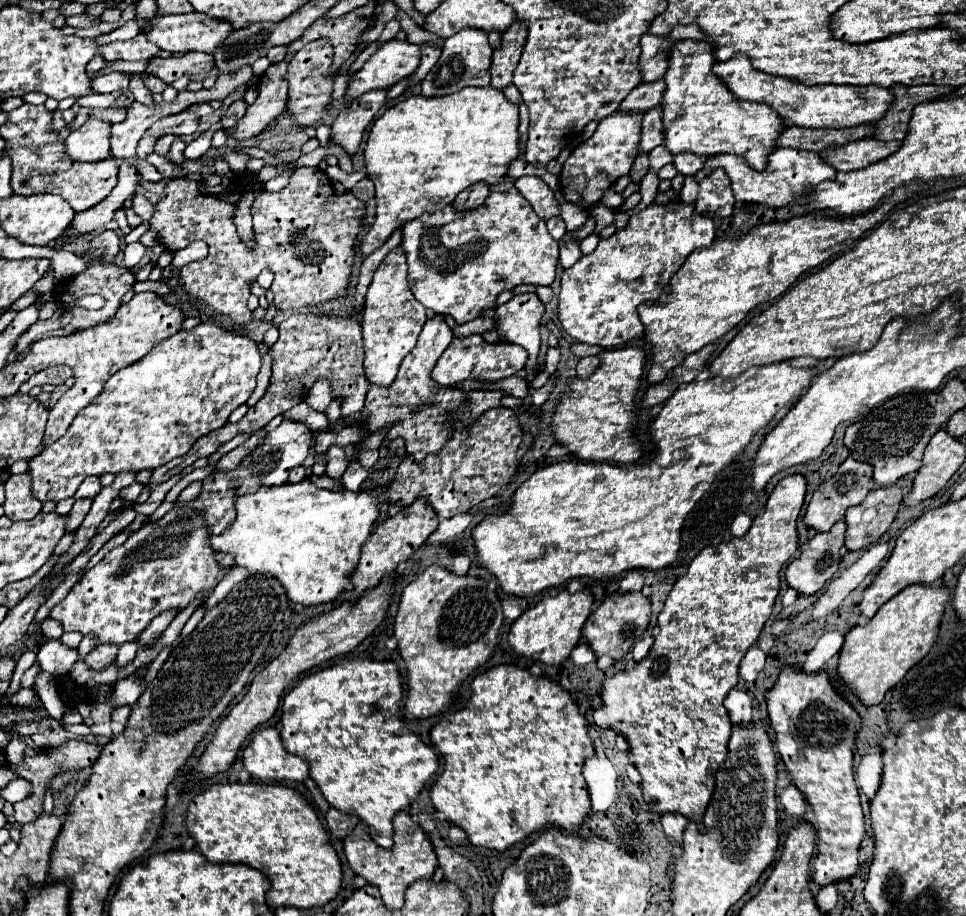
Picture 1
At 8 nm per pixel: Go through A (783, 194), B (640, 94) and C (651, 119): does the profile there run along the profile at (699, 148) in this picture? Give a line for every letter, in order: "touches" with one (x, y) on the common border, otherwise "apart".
A: touches (744, 159)
B: touches (663, 91)
C: touches (661, 123)

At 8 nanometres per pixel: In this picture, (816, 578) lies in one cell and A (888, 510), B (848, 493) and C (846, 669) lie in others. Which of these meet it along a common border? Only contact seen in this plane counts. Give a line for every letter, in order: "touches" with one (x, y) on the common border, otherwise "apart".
A: touches (845, 531)
B: touches (831, 527)
C: apart

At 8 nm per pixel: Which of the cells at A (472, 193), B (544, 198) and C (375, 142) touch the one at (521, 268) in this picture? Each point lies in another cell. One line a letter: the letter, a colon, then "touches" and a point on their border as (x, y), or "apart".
A: touches (472, 208)
B: touches (530, 204)
C: touches (424, 212)

